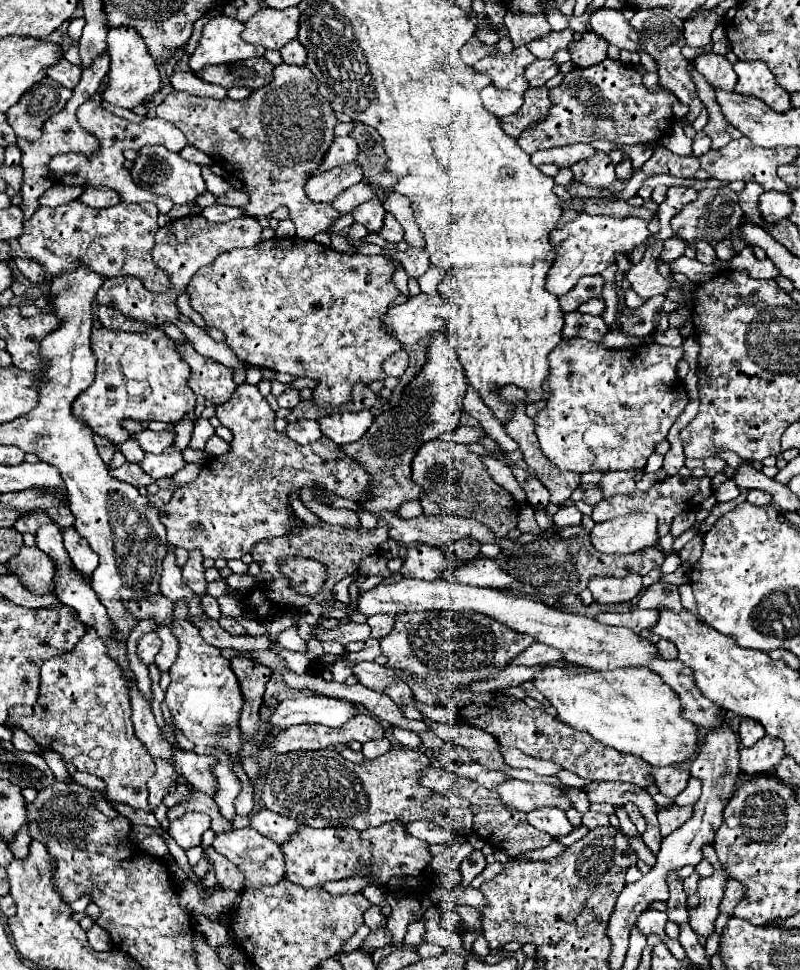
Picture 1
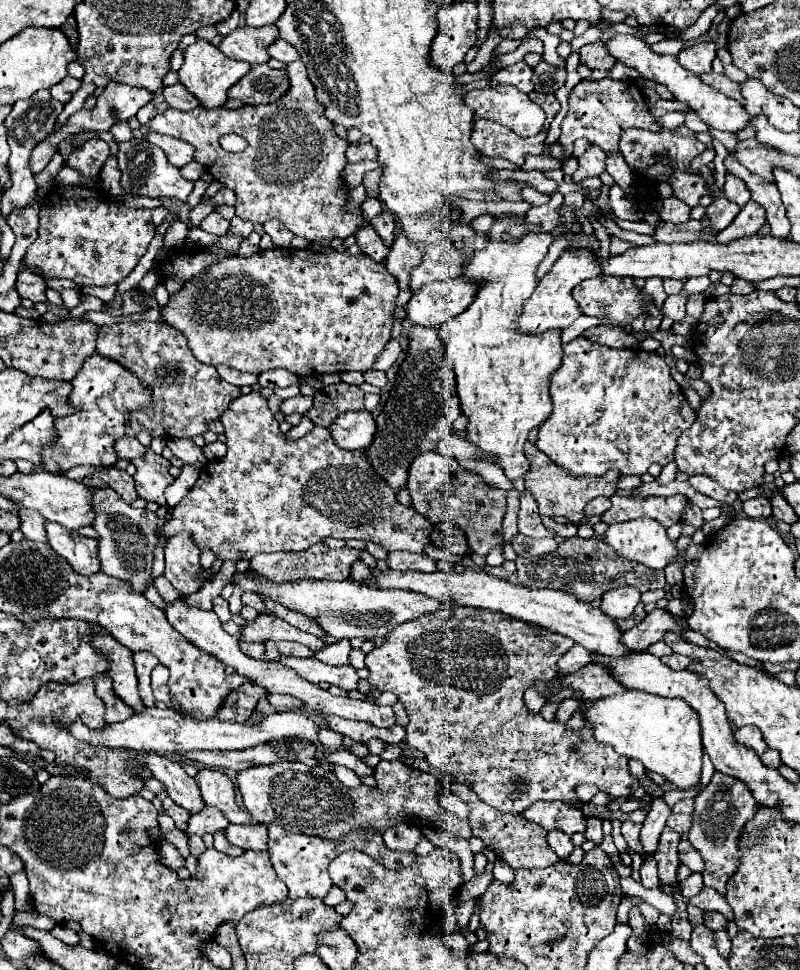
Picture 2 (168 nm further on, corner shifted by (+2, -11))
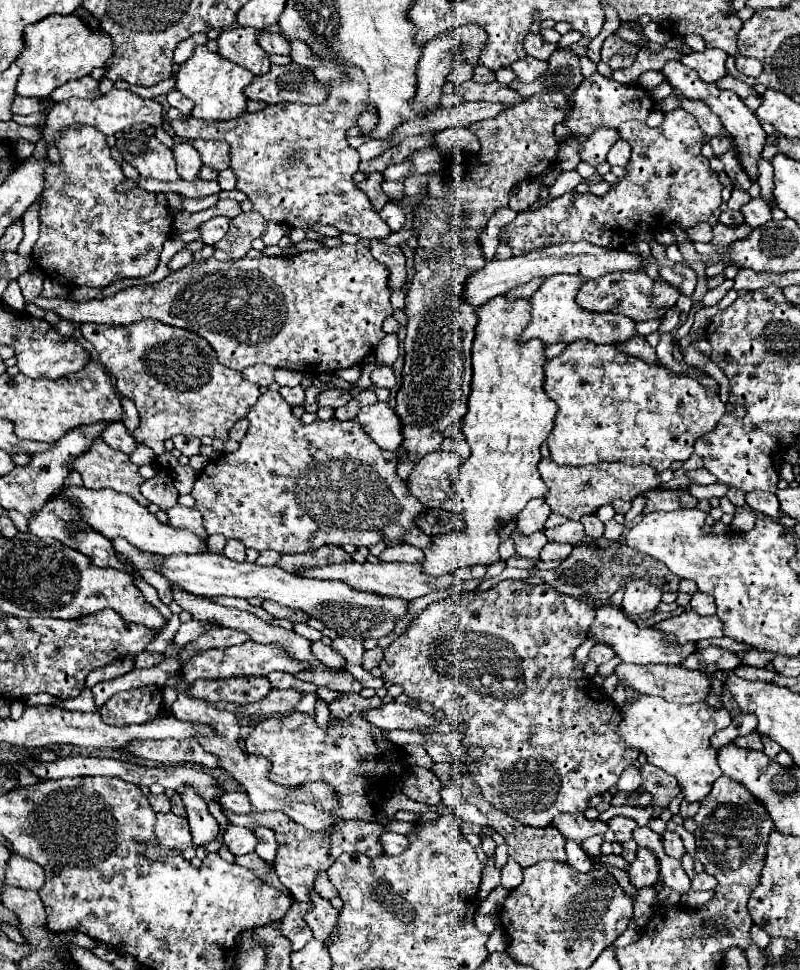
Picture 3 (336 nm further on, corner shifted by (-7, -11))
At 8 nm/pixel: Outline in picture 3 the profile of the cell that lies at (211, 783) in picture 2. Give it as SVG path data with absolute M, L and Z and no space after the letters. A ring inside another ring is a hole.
M256 828L254 830L256 838L258 838L258 846L256 846L256 854L266 860L266 862L274 862L274 856L276 856L276 838L274 838L274 832L270 828Z

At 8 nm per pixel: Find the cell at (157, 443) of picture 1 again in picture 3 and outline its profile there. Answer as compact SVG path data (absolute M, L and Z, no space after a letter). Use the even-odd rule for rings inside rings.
M108 424L102 432L100 438L114 450L120 450L124 454L132 454L136 448L136 440L128 434L128 430L124 428L124 424Z

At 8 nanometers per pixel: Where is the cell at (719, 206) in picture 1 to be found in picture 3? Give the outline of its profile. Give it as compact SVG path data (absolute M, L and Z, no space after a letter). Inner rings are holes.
M734 188L732 190L732 198L728 200L728 208L730 210L740 210L744 204L748 204L748 200L750 200L750 194L748 192L744 192L740 188Z

